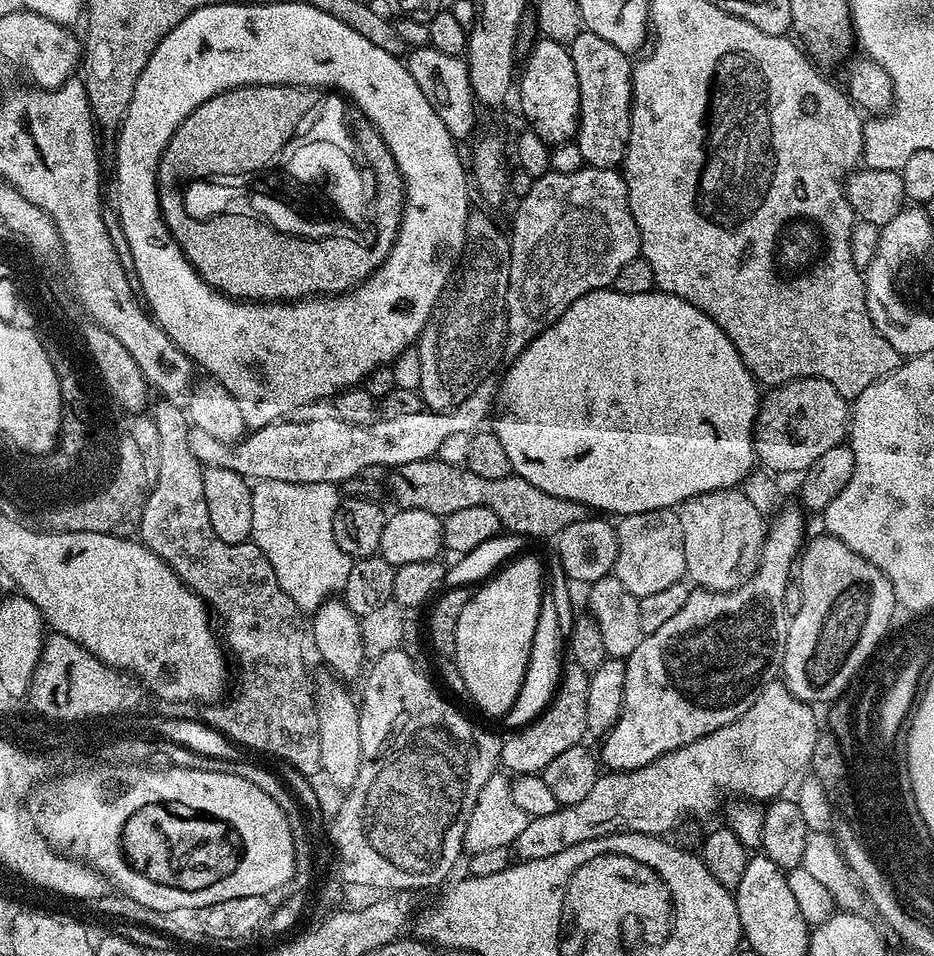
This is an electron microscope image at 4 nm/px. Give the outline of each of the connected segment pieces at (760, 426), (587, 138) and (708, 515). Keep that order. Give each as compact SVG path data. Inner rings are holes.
M807 376L805 380L792 380L788 384L773 387L769 392L772 393L760 401L754 425L756 458L761 465L764 463L772 472L803 474L809 466L818 462L818 458L822 458L822 454L826 454L826 450L830 450L830 446L845 443L850 432L850 404L842 394L838 394L838 390L834 390L834 386L830 386L830 382Z
M581 30L570 45L574 70L578 74L580 121L574 143L589 168L619 169L624 163L632 117L632 66L629 53L610 46L606 38Z
M741 489L710 491L694 496L677 509L685 551L685 575L707 591L731 592L756 572L767 532L765 517Z

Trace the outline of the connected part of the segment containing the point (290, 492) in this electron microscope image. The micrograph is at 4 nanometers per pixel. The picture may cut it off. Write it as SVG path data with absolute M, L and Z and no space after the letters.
M257 480L251 490L251 543L266 554L278 586L294 598L301 613L315 613L333 594L343 593L354 563L353 557L347 556L338 542L334 542L332 523L336 504L328 501L329 485Z

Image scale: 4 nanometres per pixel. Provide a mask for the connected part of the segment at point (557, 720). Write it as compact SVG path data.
M569 663L560 673L557 691L542 714L534 722L522 729L513 731L500 745L500 764L513 775L537 775L543 773L546 766L572 746L581 743L587 735L586 726L587 691L590 673L582 670L582 666Z

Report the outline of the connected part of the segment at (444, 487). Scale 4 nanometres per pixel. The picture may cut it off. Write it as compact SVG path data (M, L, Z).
M437 458L406 462L401 468L391 469L388 473L386 488L392 491L397 509L426 510L441 518L454 514L454 510L466 510L466 506L486 506L486 510L494 510L494 514L498 514L501 529L508 531L509 528L510 531L517 532L520 536L554 538L566 526L571 526L573 522L587 520L590 516L590 510L586 505L573 500L563 500L554 494L546 494L546 490L538 490L538 486L526 482L526 478L521 476L511 474L502 478L482 478L479 474L469 472L467 467L459 464L447 464Z

